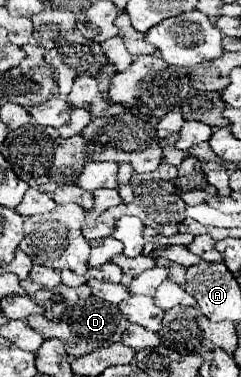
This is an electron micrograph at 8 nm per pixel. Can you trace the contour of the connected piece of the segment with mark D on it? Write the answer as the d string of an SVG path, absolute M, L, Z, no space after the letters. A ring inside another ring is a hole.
M89 297L89 299L81 301L77 307L65 311L59 319L47 319L45 315L33 315L33 317L27 319L27 323L29 323L31 329L37 329L37 333L43 333L45 337L61 339L63 345L65 345L65 351L71 357L85 355L85 353L89 353L97 347L105 347L105 345L111 345L111 343L121 339L123 329L127 327L127 319L119 313L117 305Z

